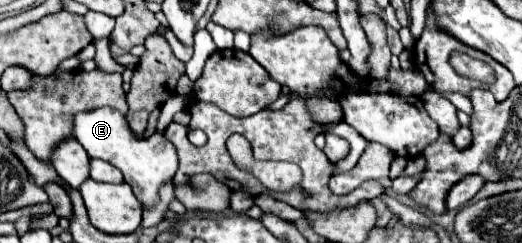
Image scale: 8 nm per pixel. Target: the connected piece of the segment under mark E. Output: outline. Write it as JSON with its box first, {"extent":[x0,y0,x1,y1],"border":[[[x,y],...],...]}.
{"extent":[74,108,178,208],"border":[[[112,108],[80,112],[74,120],[74,136],[86,148],[90,158],[106,160],[116,166],[124,174],[124,180],[132,186],[134,196],[140,200],[140,204],[148,208],[160,202],[160,186],[172,180],[178,170],[178,152],[170,140],[160,132],[154,132],[150,138],[134,136],[124,116]]]}

